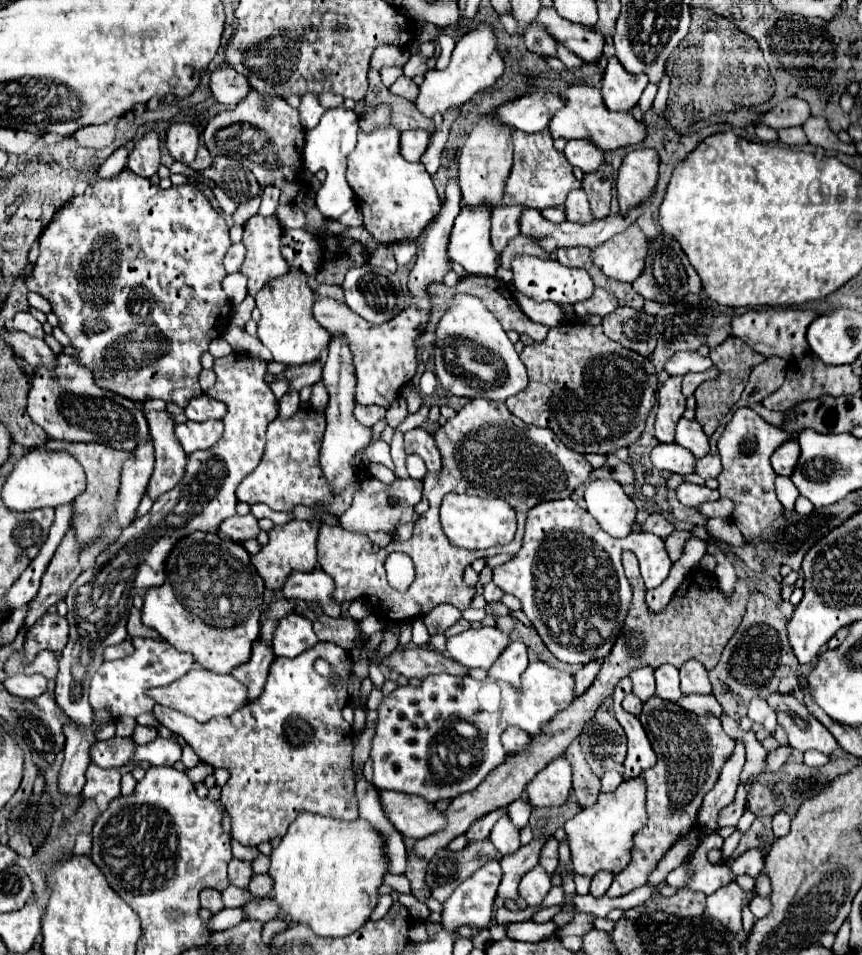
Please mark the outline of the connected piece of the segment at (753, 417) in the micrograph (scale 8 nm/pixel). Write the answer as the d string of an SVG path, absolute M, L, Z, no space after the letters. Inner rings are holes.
M738 408L718 440L718 452L722 458L722 472L716 478L720 484L718 492L720 498L730 498L734 502L730 518L748 542L758 540L772 522L784 514L784 506L774 494L776 474L770 466L770 456L786 438L790 438L786 432L768 424L750 408Z

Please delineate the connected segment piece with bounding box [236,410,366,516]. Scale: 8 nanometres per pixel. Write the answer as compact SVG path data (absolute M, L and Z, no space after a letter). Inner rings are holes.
M298 410L292 418L278 416L268 426L266 450L260 464L250 476L246 476L238 484L236 498L246 504L264 502L272 510L278 510L278 512L290 512L298 504L304 504L304 506L326 504L326 508L330 508L334 516L340 516L350 506L354 488L358 486L358 480L366 476L366 472L360 470L356 482L350 484L350 488L346 488L342 496L330 496L330 488L326 488L326 480L322 476L319 463L322 434L324 434L324 420L314 410Z

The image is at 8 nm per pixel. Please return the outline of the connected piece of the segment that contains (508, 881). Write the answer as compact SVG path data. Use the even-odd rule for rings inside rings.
M532 840L530 844L520 846L518 852L514 852L510 856L504 856L500 860L502 872L504 872L500 888L498 888L498 898L500 900L508 900L508 898L518 900L520 898L518 884L520 884L522 876L538 864L538 854L540 854L540 848L544 846L544 842L546 840Z

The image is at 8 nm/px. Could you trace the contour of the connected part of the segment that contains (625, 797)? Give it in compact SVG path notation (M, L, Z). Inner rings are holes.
M642 778L624 780L610 794L602 792L594 806L580 810L574 818L570 818L564 824L576 874L588 878L598 874L600 870L620 874L630 862L632 836L644 824L646 824L646 784L642 784Z

